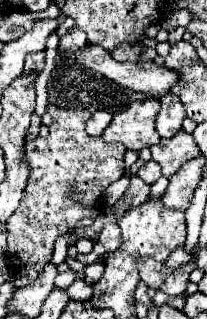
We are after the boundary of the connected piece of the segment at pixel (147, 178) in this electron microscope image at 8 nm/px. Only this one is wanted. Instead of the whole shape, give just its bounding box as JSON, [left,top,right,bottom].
[137,161,161,185]

